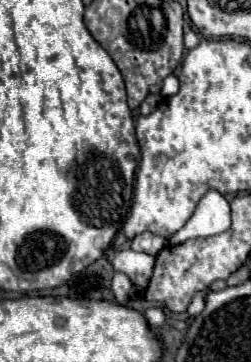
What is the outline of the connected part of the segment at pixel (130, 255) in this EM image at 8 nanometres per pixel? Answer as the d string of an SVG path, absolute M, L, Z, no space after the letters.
M121 250L113 260L113 268L117 272L127 274L129 280L141 288L147 288L147 280L151 278L153 266L155 266L153 256L135 250Z

